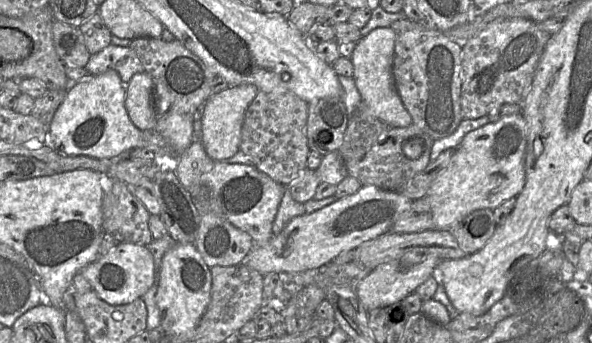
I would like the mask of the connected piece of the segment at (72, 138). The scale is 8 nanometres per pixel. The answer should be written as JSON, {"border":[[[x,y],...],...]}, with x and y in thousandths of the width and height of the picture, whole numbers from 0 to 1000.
{"border":[[[181,204],[166,219],[149,219],[125,245],[111,274],[105,303],[91,332],[83,367],[83,388],[91,414],[91,437],[111,455],[150,455],[155,461],[215,458],[215,449],[233,429],[248,429],[262,449],[289,449],[280,405],[262,379],[236,379],[220,350],[211,315],[211,245],[193,204]]]}

